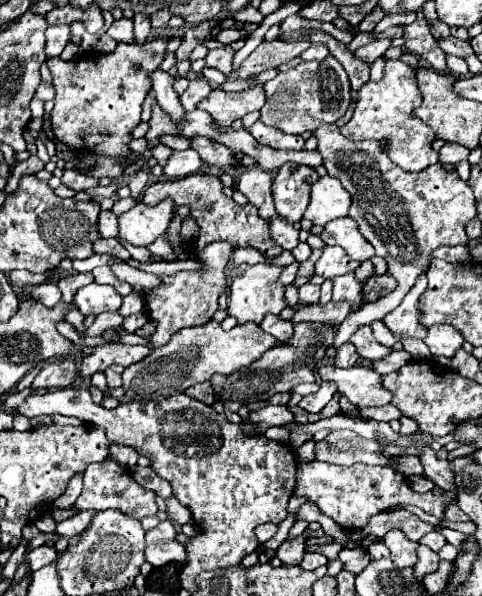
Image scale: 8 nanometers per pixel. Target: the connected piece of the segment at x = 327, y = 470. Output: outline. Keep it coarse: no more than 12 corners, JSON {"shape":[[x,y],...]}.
{"shape":[[298,466],[294,496],[354,532],[396,504],[444,518],[456,496],[414,492],[394,468]]}

